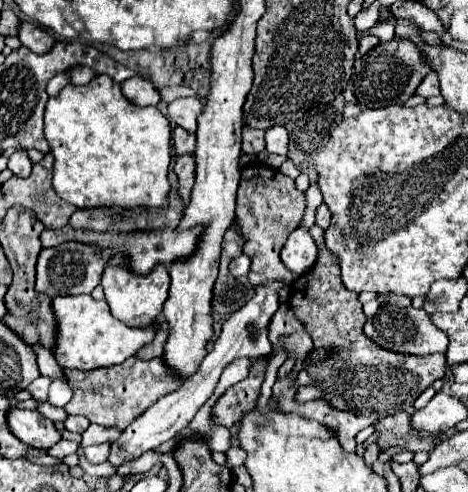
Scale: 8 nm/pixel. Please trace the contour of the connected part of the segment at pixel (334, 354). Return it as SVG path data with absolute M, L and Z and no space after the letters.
M313 225L309 233L319 247L319 259L315 267L311 267L291 285L289 303L299 319L303 319L303 325L307 327L315 347L331 349L331 355L327 359L313 363L307 369L309 375L313 375L317 379L315 385L325 391L323 397L333 407L341 410L348 410L353 406L360 412L375 411L381 416L394 414L396 410L411 412L413 401L433 381L443 379L447 369L445 355L395 355L371 343L371 339L367 339L361 331L365 315L359 303L359 295L345 289L341 283L339 257L327 249L321 227Z

